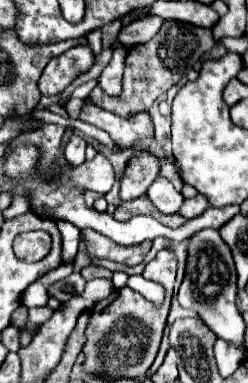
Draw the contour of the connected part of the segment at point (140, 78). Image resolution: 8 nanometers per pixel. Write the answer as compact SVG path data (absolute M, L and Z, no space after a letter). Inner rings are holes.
M164 21L164 27L156 33L154 39L128 51L120 97L104 95L99 86L93 89L90 97L98 107L104 107L116 115L134 115L138 111L146 111L150 109L154 99L176 85L194 67L194 63L214 47L214 43L216 41L212 37L212 31L206 27L194 27L182 21Z

